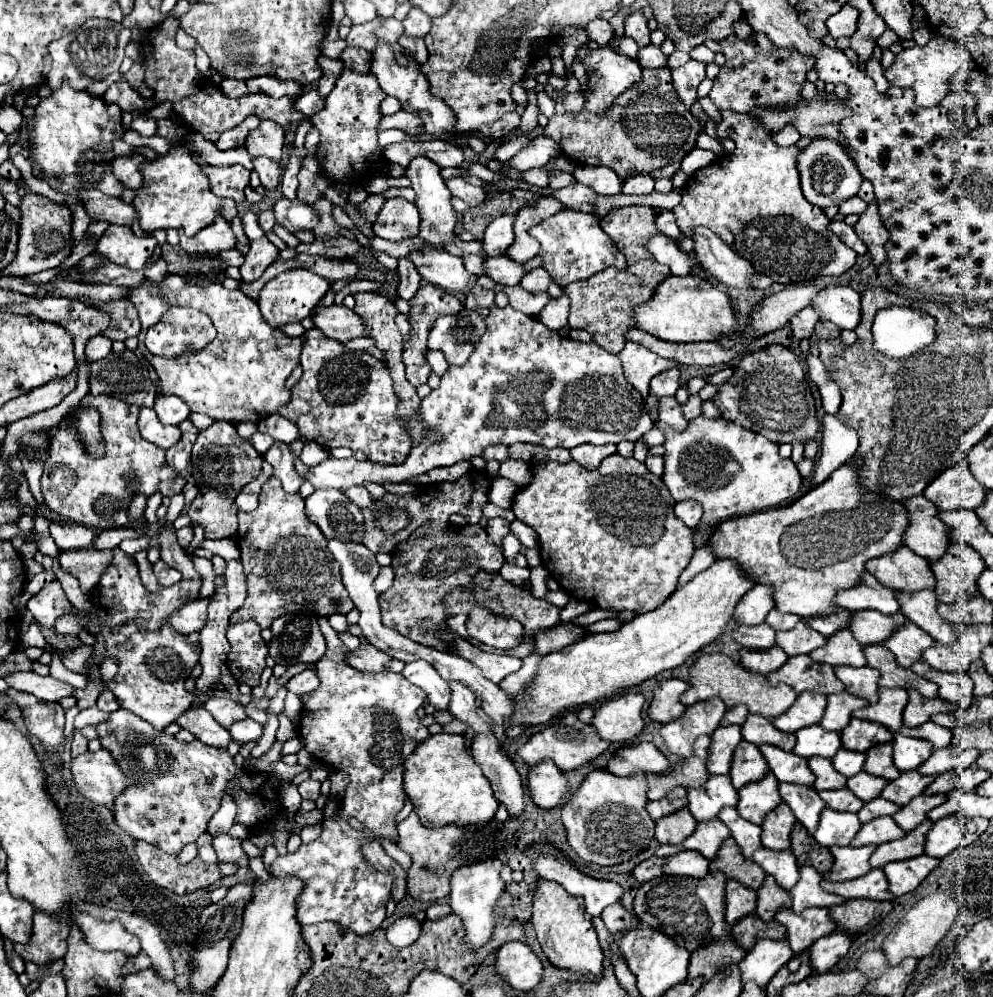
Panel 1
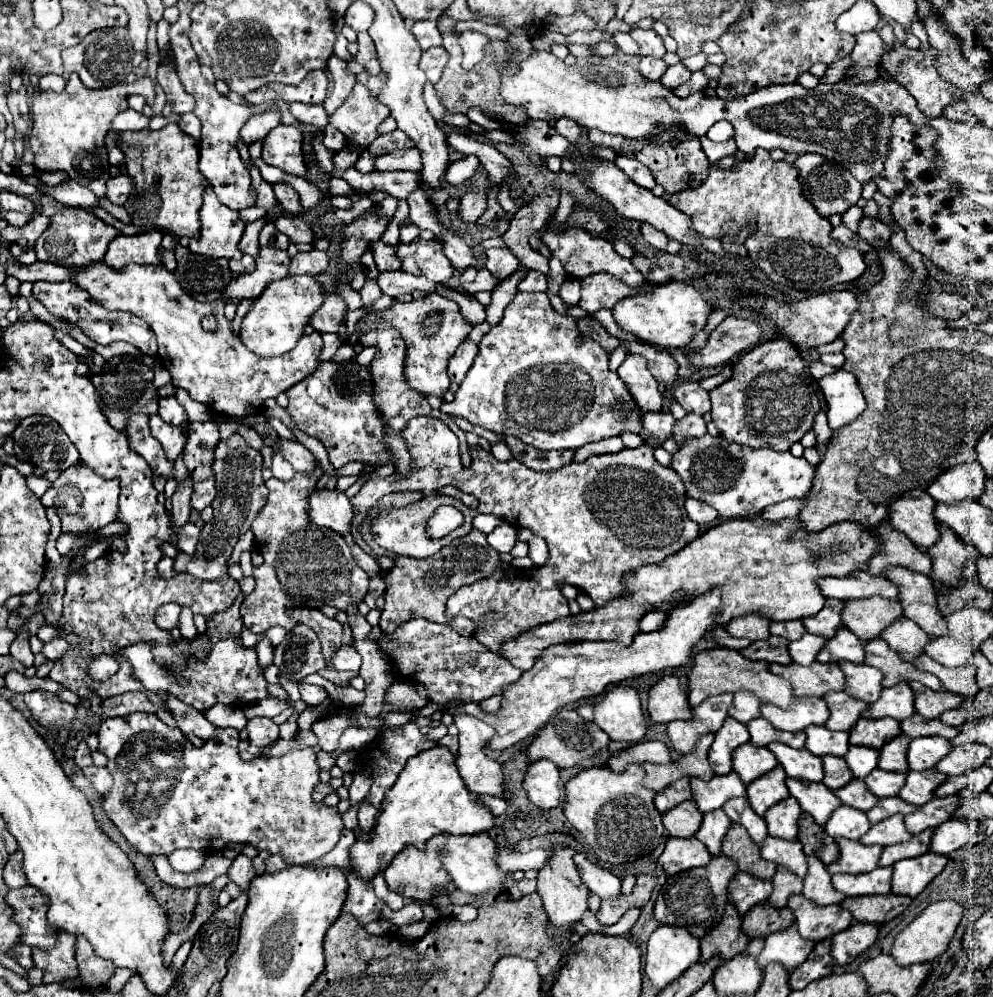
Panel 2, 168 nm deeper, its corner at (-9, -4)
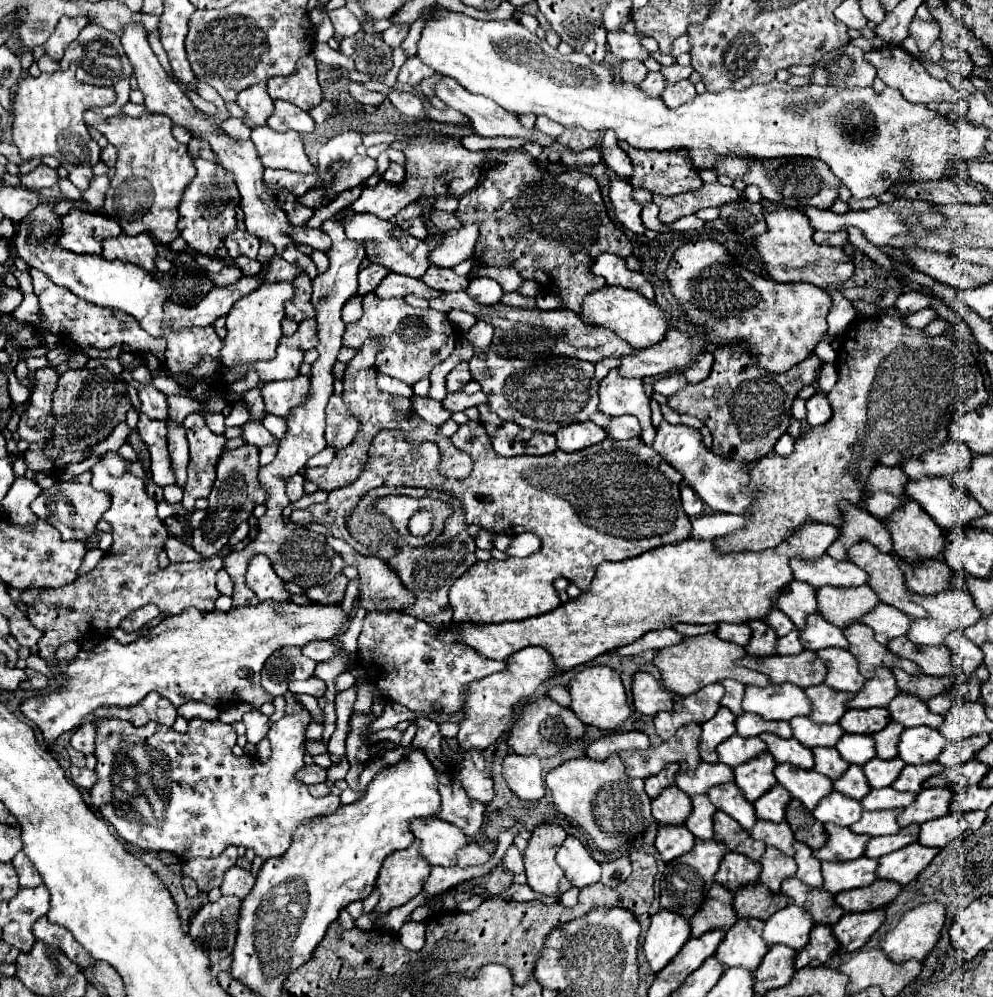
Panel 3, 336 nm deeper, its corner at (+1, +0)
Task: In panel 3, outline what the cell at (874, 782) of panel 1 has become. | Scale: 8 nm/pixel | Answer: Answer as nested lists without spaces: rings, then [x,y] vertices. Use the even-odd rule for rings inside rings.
[[[873,758],[863,766],[863,772],[865,772],[871,788],[885,788],[885,786],[893,784],[893,780],[899,776],[903,766],[905,766],[905,762],[901,762],[901,758],[893,758],[893,760]]]

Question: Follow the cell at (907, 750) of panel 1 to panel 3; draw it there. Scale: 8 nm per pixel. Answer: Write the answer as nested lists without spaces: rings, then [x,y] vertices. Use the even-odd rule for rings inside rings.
[[[905,728],[899,740],[899,758],[905,764],[927,764],[937,760],[945,744],[947,740],[935,728]]]

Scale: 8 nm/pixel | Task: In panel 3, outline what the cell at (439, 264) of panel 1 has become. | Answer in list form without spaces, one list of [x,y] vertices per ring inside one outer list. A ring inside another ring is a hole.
[[[349,214],[343,220],[343,224],[345,224],[347,238],[357,240],[357,242],[365,242],[367,258],[371,262],[377,262],[377,264],[389,268],[391,272],[405,274],[411,278],[421,278],[427,272],[427,268],[431,266],[431,262],[429,262],[431,248],[423,240],[417,240],[413,236],[407,236],[407,234],[397,236],[397,232],[391,230],[391,224],[387,220],[381,220],[373,214]]]

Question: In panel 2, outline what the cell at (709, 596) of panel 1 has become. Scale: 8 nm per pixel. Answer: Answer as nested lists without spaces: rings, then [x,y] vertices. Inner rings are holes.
[[[711,590],[669,612],[663,630],[649,634],[641,632],[629,646],[617,646],[617,642],[579,642],[557,644],[543,650],[531,670],[523,672],[517,682],[503,688],[503,700],[497,712],[499,724],[495,726],[495,736],[487,742],[487,746],[491,750],[505,750],[527,736],[535,736],[537,730],[547,724],[551,712],[569,704],[575,706],[585,698],[595,698],[603,694],[609,684],[687,664],[693,646],[715,626],[715,610],[719,604],[719,590]]]

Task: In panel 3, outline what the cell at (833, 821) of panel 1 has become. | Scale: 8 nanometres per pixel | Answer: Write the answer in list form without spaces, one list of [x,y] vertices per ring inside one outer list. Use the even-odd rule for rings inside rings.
[[[831,792],[827,798],[823,798],[817,808],[813,810],[813,816],[823,824],[837,824],[837,826],[851,826],[861,818],[861,804],[857,800],[851,800],[839,792]]]

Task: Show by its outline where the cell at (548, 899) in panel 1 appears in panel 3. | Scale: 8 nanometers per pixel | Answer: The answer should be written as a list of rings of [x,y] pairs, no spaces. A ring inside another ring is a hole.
[[[555,824],[535,826],[531,832],[529,844],[525,848],[525,874],[527,884],[543,896],[559,896],[559,882],[565,876],[559,864],[555,862],[555,854],[563,840],[567,838],[565,830]]]

